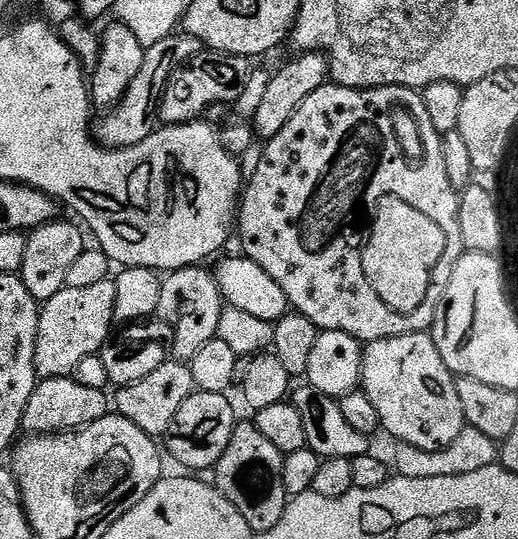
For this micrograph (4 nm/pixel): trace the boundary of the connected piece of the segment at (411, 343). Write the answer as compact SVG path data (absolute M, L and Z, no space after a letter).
M409 331L406 335L394 335L390 339L369 341L364 345L364 362L362 363L362 392L378 411L380 429L394 435L406 443L414 443L414 447L422 447L422 451L438 451L442 447L450 447L454 439L466 427L462 415L462 402L458 399L456 377L446 367L442 355L438 355L438 347L434 343L431 332L416 333Z

